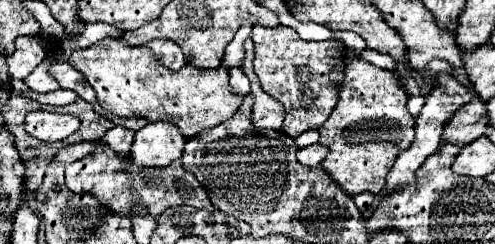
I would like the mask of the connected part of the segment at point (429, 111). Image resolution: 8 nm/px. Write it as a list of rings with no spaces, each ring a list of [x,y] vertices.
[[[438,73],[436,75],[436,85],[432,87],[432,91],[428,93],[428,97],[426,97],[426,105],[422,107],[422,111],[420,111],[420,115],[418,115],[418,119],[416,119],[416,125],[414,125],[414,129],[416,129],[416,139],[412,141],[412,145],[406,149],[406,151],[402,151],[402,155],[398,155],[398,159],[396,159],[396,163],[394,163],[394,167],[390,169],[390,173],[388,173],[388,177],[386,177],[386,185],[388,185],[388,193],[390,191],[394,191],[394,187],[398,187],[398,185],[406,185],[406,183],[414,183],[414,179],[416,179],[416,171],[418,171],[418,167],[430,157],[430,155],[434,155],[434,151],[440,147],[440,137],[442,137],[442,131],[444,131],[444,125],[452,119],[452,115],[456,113],[456,111],[460,111],[466,103],[470,103],[474,99],[474,93],[470,91],[470,89],[466,89],[466,87],[462,87],[452,75],[448,75],[448,73]]]

